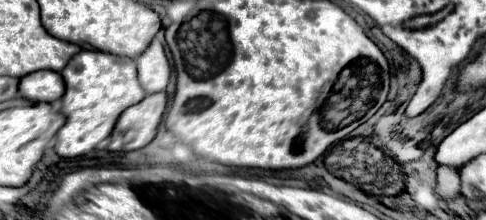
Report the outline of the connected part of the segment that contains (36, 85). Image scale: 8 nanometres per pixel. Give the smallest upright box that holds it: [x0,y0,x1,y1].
[19,72,65,102]

